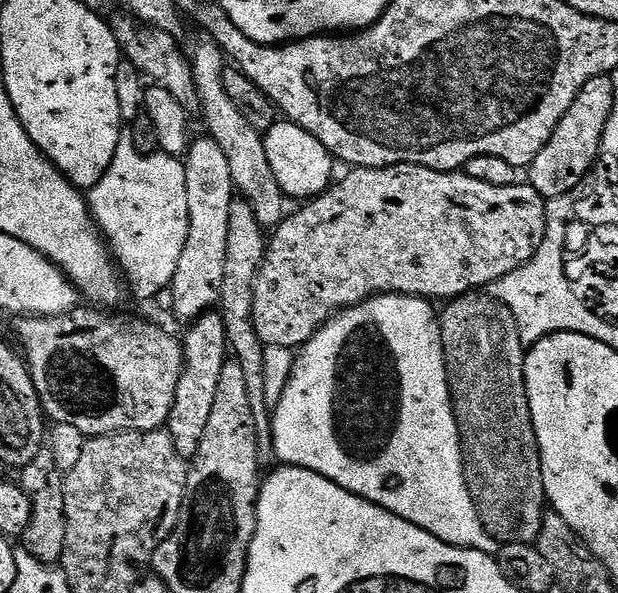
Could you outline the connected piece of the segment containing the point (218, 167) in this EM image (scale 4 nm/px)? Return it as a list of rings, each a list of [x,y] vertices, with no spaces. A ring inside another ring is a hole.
[[[202,137],[190,144],[185,156],[185,189],[189,193],[189,237],[185,249],[181,249],[181,261],[175,270],[175,276],[169,288],[171,307],[179,319],[192,321],[200,315],[210,312],[218,304],[221,293],[221,277],[225,277],[225,241],[229,241],[229,205],[233,198],[229,163],[221,145],[210,137]]]

